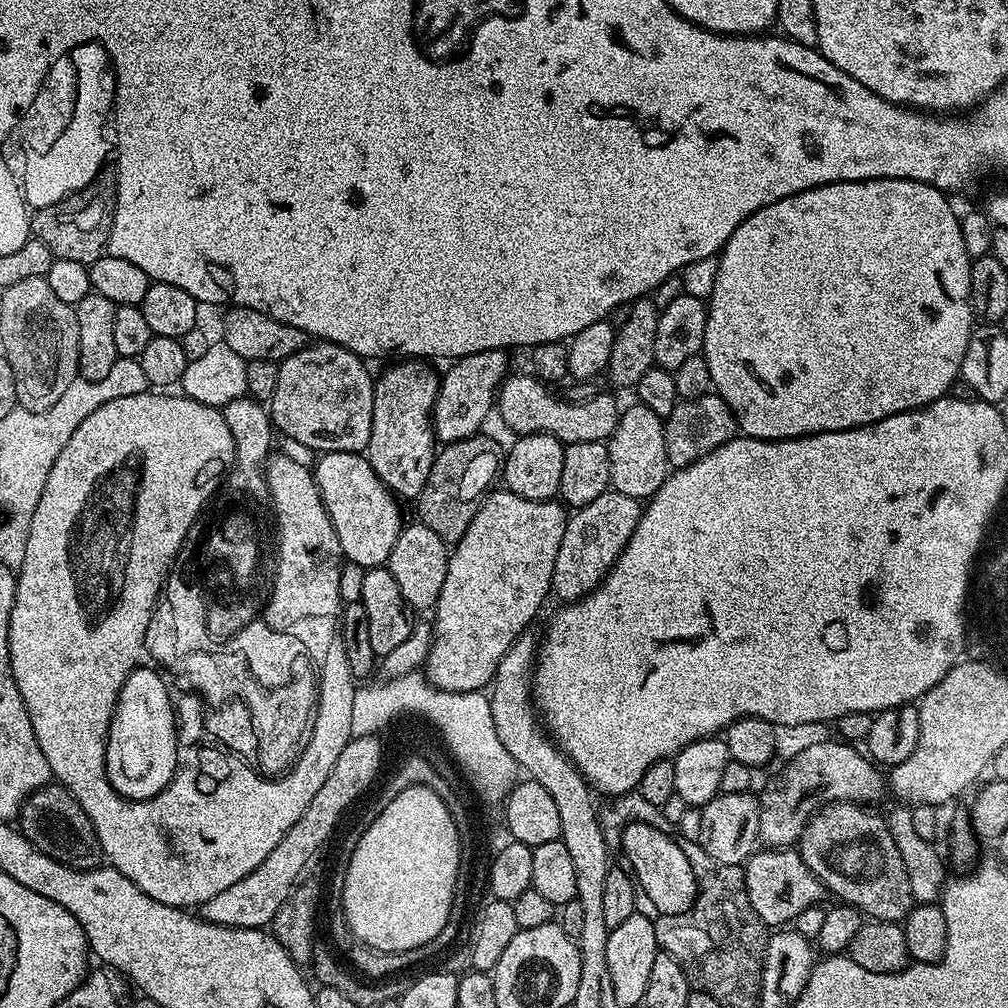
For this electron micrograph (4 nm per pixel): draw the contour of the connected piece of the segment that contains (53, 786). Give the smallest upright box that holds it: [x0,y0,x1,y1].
[18,783,101,872]

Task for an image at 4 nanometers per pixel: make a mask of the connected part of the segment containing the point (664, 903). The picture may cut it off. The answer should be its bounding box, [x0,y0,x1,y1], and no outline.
[622,824,697,915]

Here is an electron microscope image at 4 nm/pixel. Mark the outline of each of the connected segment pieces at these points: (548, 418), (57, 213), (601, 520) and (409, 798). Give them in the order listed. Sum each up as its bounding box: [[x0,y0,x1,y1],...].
[[498,375,622,445],[30,170,116,265],[552,490,641,601],[342,784,461,952]]

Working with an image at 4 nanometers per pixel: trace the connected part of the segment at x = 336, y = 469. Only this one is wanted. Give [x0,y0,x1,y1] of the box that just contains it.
[314,452,402,569]

